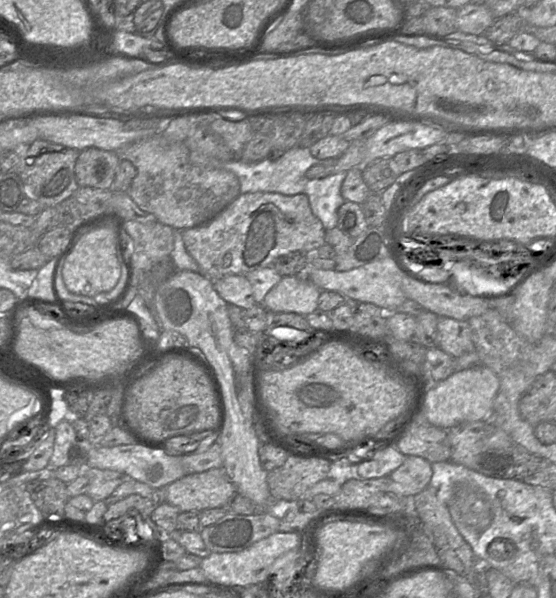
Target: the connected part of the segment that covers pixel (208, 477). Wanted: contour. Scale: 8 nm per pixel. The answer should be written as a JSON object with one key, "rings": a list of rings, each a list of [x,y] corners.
{"rings":[[[223,467],[185,475],[166,487],[165,502],[181,512],[202,512],[212,508],[226,508],[237,493]]]}

